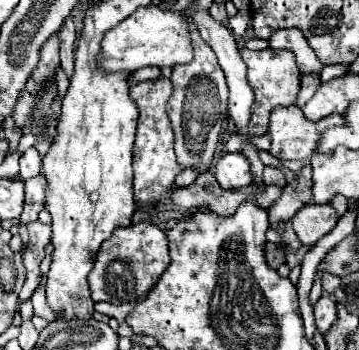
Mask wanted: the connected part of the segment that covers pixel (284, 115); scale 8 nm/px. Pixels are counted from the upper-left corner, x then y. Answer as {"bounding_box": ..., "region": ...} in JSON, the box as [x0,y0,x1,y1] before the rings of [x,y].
{"bounding_box":[269,107,343,161],"region":[[[275,107],[269,121],[269,153],[281,161],[311,159],[317,135],[341,123],[343,115],[329,115],[321,121],[309,121],[299,107]]]}

